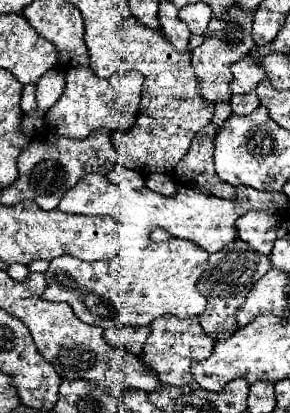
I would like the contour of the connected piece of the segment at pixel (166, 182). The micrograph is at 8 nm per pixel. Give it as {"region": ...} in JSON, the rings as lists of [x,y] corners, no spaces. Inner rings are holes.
{"region":[[[152,174],[152,176],[146,176],[146,186],[154,192],[160,192],[164,196],[172,196],[176,192],[176,182],[170,178],[170,176],[164,176],[164,174]]]}

